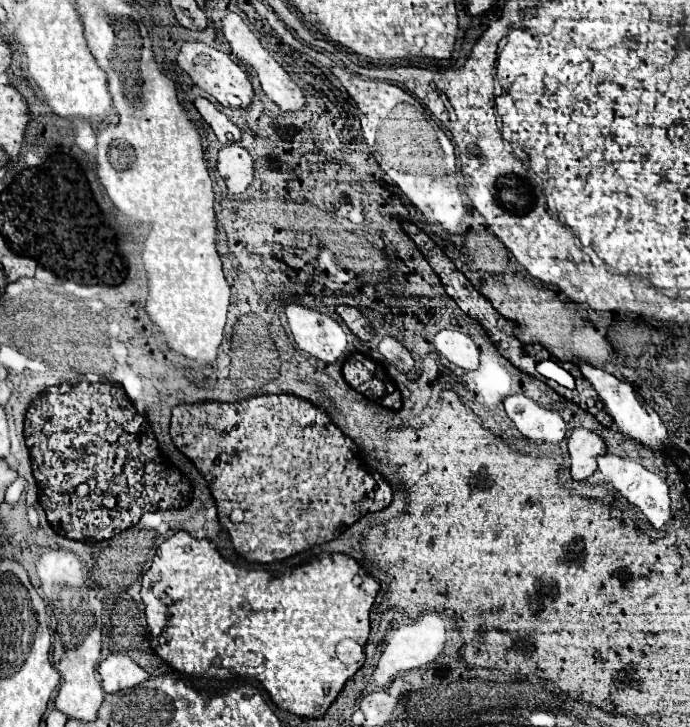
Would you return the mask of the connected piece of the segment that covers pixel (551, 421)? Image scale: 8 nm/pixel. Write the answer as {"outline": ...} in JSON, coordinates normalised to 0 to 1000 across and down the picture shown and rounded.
{"outline":[[[739,543],[730,549],[736,574],[748,582],[751,593],[771,607],[809,609],[820,601],[820,582],[809,565],[783,560],[762,543]]]}

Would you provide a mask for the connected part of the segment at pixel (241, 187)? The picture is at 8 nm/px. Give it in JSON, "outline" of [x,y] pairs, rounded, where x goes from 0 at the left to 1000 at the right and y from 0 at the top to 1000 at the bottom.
{"outline":[[[325,199],[316,210],[316,235],[336,265],[354,265],[368,246],[368,221],[348,199]]]}

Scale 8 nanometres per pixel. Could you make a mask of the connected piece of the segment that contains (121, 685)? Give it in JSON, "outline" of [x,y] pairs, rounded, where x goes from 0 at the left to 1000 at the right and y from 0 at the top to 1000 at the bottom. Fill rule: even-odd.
{"outline":[[[157,901],[145,917],[142,926],[148,931],[148,945],[154,953],[168,953],[177,948],[197,945],[200,939],[212,937],[217,928],[186,901]]]}

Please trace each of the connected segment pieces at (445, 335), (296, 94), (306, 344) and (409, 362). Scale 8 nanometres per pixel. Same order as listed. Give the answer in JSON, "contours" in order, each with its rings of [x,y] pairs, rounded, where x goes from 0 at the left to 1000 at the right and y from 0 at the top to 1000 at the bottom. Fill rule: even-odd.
{"contours":[[[[643,453],[632,458],[629,477],[638,483],[638,488],[670,508],[693,508],[693,477],[681,461]]],[[[328,12],[325,21],[322,21],[322,43],[325,43],[325,51],[330,54],[333,65],[336,65],[336,73],[342,78],[348,78],[351,84],[357,84],[377,106],[377,114],[380,114],[380,122],[383,128],[409,150],[409,153],[417,153],[417,155],[426,155],[426,153],[438,153],[443,147],[443,136],[438,131],[438,122],[420,109],[420,103],[403,89],[403,84],[380,65],[377,54],[362,43],[362,37],[351,29],[351,23],[339,15]]],[[[435,414],[414,417],[414,436],[432,477],[470,499],[487,499],[501,488],[501,458],[478,433],[441,422]]],[[[557,464],[548,475],[548,483],[559,491],[562,499],[568,499],[577,510],[591,513],[600,505],[600,491],[597,486],[571,464]]]]}

